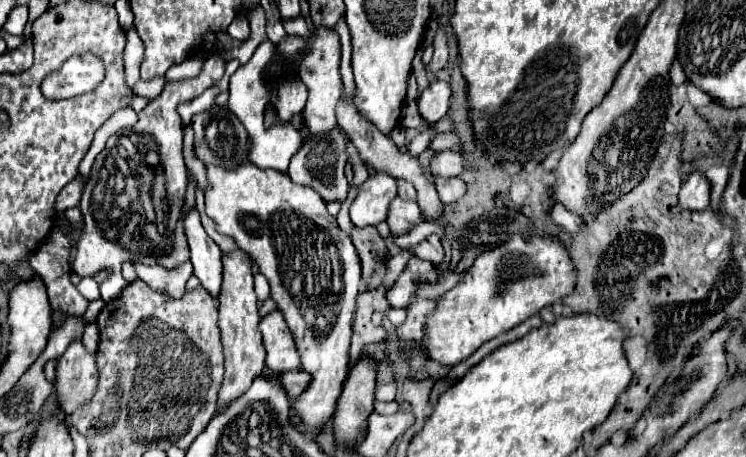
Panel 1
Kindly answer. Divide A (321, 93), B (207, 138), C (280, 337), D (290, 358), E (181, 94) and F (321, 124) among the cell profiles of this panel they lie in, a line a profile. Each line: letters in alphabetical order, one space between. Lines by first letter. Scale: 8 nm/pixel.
A F
B
C D
E

